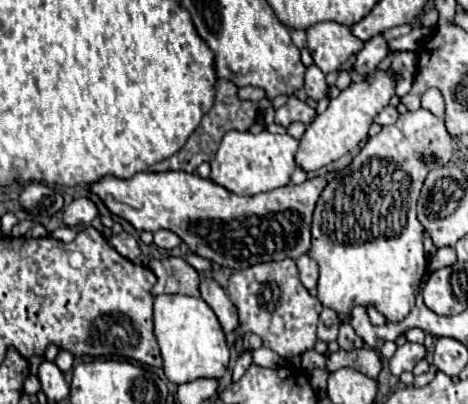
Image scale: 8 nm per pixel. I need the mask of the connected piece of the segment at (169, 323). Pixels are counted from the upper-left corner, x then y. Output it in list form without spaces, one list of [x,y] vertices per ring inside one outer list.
[[[158,295],[154,299],[154,335],[162,351],[164,373],[172,383],[180,385],[200,377],[224,377],[230,361],[230,347],[218,317],[204,299],[188,295]]]

